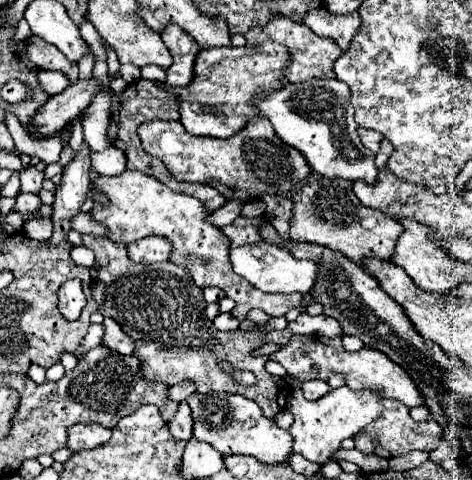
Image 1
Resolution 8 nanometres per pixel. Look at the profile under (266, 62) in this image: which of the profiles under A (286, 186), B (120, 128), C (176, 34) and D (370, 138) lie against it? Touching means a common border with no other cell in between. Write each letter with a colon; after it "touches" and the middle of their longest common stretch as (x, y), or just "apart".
A: touches (214, 136)
B: touches (179, 103)
C: touches (194, 76)
D: apart

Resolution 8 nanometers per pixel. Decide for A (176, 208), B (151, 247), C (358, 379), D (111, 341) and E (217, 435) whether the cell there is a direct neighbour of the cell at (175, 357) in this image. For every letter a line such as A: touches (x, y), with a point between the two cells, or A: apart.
A: touches (187, 272)
B: touches (140, 262)
C: touches (288, 342)
D: touches (123, 330)
E: touches (235, 394)

